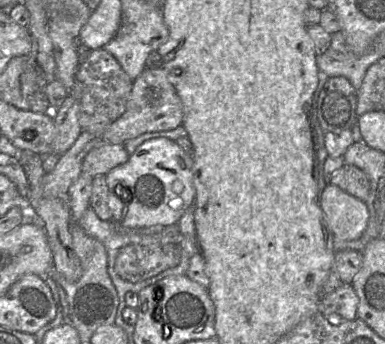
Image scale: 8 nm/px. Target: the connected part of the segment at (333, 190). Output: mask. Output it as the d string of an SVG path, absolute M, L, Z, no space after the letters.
M336 185L325 186L321 208L333 235L343 241L359 239L367 228L369 210L365 202Z

